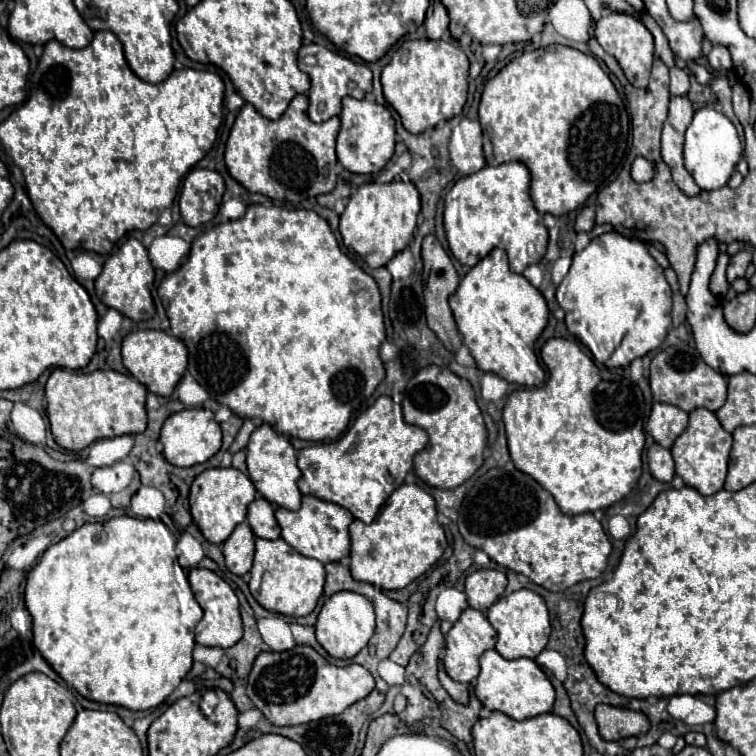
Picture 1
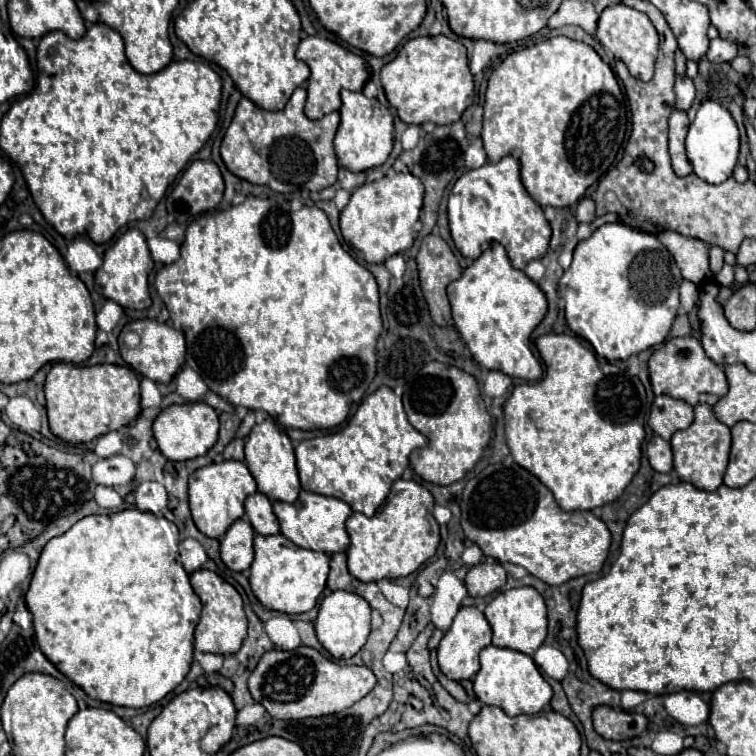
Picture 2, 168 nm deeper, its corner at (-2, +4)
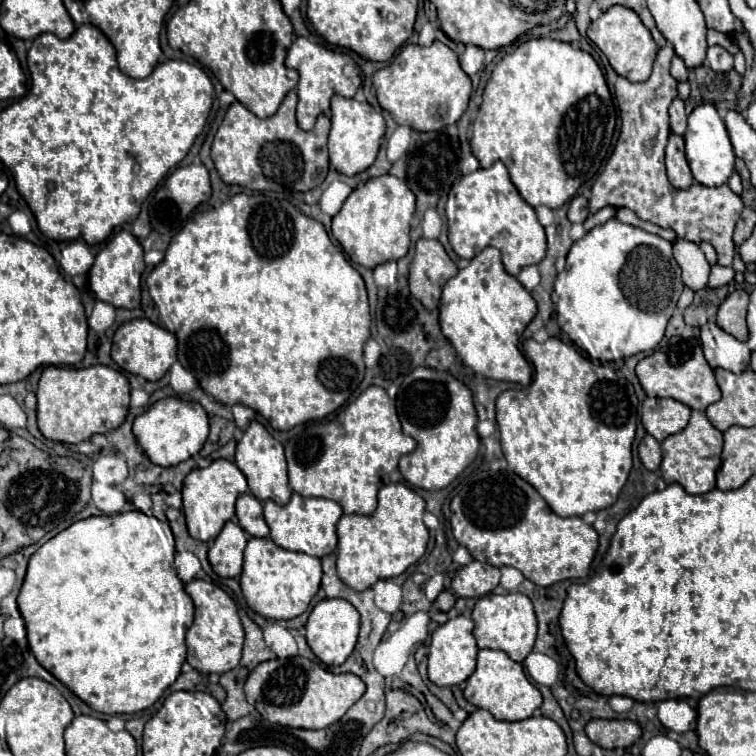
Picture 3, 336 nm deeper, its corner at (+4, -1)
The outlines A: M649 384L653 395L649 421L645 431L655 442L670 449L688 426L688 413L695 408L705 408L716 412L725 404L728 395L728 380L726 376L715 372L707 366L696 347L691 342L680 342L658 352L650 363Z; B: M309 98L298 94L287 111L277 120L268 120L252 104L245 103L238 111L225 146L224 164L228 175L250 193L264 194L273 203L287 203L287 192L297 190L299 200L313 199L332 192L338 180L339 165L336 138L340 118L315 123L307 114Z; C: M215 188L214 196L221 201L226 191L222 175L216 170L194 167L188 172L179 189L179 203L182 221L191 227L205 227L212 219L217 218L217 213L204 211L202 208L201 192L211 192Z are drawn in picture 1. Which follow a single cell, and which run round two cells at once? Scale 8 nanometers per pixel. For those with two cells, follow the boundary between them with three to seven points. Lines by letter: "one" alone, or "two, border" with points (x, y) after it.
A: two, border (655, 402), (672, 403), (687, 413)
B: one
C: one

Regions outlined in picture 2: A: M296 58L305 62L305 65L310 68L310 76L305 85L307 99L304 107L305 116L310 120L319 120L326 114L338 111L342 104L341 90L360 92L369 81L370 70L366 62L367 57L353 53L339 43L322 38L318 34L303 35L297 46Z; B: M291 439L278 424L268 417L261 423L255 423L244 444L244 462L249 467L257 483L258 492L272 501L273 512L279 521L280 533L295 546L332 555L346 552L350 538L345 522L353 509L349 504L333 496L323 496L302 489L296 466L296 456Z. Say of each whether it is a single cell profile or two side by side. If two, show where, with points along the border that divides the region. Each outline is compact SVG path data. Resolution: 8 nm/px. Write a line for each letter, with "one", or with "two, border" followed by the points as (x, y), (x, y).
A: one
B: two, border (301, 488), (292, 502), (272, 501)

